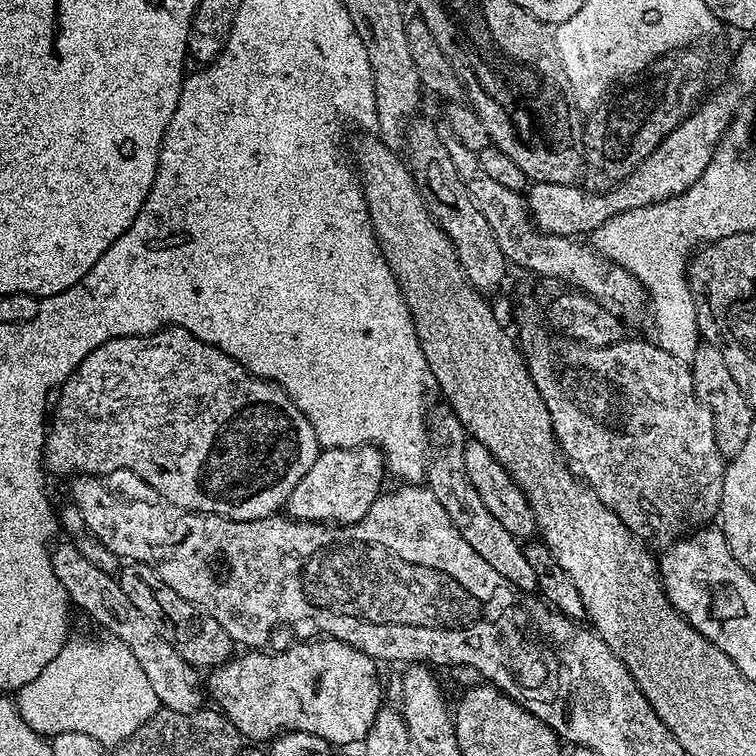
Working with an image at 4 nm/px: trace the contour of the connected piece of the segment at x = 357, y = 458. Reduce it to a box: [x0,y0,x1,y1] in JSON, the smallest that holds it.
[286,444,386,524]

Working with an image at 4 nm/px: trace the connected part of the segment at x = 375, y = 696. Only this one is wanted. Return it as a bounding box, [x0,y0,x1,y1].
[206,638,382,746]

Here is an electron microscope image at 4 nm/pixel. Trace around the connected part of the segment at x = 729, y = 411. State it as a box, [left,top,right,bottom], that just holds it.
[690,342,754,458]

